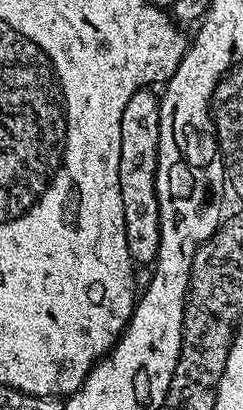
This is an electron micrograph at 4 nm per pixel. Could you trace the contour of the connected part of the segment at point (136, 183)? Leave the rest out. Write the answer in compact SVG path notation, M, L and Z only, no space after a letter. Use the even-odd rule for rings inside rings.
M149 88L138 89L122 116L120 135L120 195L124 198L124 235L128 235L128 251L139 266L153 266L160 251L160 207L154 191L154 176L158 166L158 136L160 135L160 97Z

